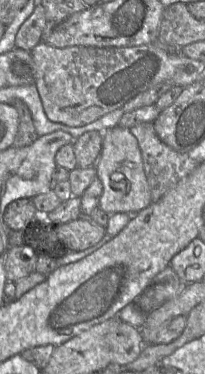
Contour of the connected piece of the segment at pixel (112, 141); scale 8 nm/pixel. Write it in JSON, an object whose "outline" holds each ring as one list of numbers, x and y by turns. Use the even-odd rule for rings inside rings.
{"outline":[[117,125,103,132,102,149,95,168,96,177,103,185,99,207,105,212,109,214,139,212,152,203,138,141,128,128]]}

